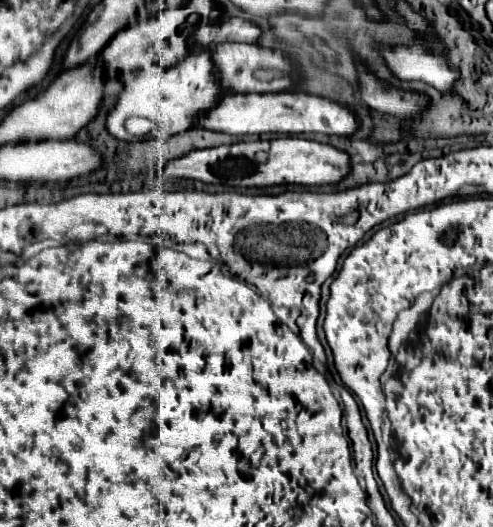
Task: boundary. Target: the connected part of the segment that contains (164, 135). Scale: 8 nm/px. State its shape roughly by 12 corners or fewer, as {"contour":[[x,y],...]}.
{"contour":[[208,51],[168,69],[138,69],[106,117],[106,131],[136,141],[128,117],[168,139],[218,101]]}

